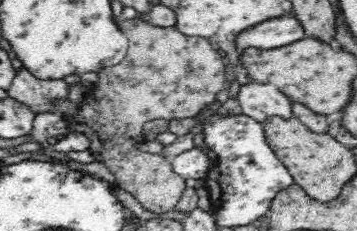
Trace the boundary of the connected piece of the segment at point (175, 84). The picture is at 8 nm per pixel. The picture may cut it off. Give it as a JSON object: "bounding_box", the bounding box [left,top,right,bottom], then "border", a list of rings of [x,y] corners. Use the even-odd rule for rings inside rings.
{"bounding_box":[55,17,227,215],"border":[[[139,17],[127,20],[121,18],[117,24],[129,39],[126,59],[116,67],[99,71],[97,87],[87,93],[79,108],[74,108],[69,100],[64,100],[55,107],[55,111],[68,119],[72,131],[84,133],[90,139],[89,150],[114,173],[121,189],[132,194],[144,209],[157,215],[166,214],[174,210],[190,183],[172,170],[170,158],[138,149],[145,140],[142,127],[152,119],[186,119],[206,111],[217,100],[217,93],[227,86],[226,68],[222,57],[208,40],[186,36],[175,25],[162,28]]]}

